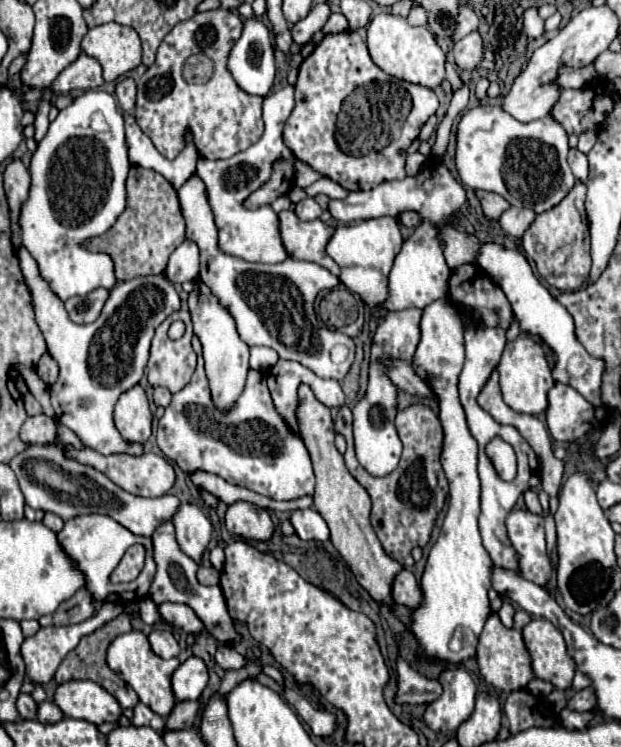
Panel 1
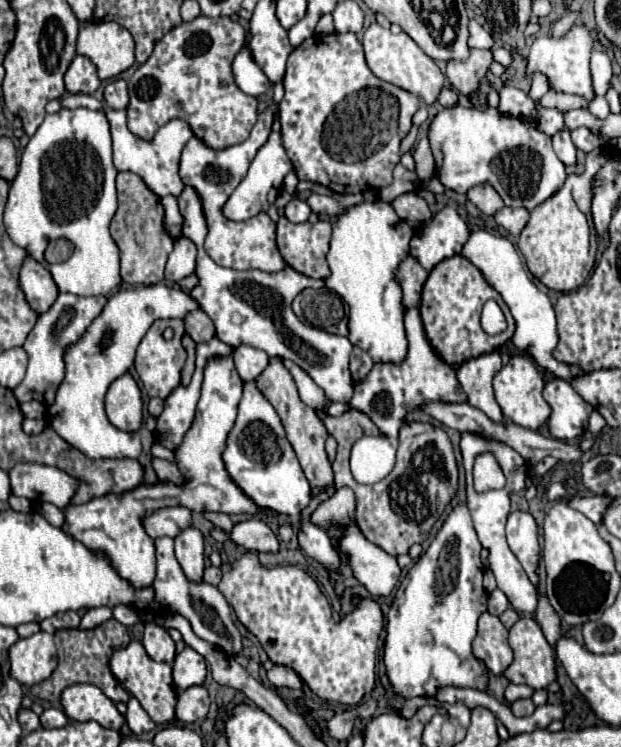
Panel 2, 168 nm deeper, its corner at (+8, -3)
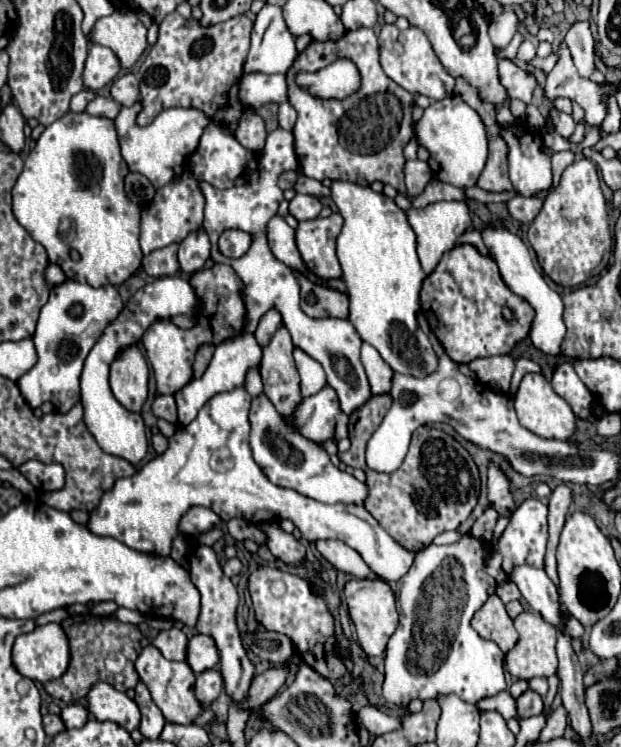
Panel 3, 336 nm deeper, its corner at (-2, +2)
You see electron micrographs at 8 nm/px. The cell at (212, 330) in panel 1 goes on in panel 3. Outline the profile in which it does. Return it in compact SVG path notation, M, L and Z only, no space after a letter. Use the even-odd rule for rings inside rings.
M244 389L214 395L190 425L176 429L162 455L156 455L132 477L118 479L112 491L104 493L100 507L90 513L88 529L96 535L114 537L136 551L164 557L170 555L172 541L180 535L178 521L194 505L214 509L222 521L238 517L254 525L266 523L270 513L274 519L290 519L300 529L302 539L310 543L320 539L344 541L362 555L380 579L398 581L410 569L414 555L400 547L362 505L326 505L270 483L248 445L250 403L252 397Z

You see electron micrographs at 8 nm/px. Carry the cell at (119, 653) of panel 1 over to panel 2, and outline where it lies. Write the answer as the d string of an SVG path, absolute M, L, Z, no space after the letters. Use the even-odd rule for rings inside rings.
M132 640L128 646L118 648L110 656L110 672L112 676L142 704L142 708L148 712L148 716L156 724L166 724L174 720L174 706L176 706L176 688L172 684L172 666L166 662L152 660L144 646L136 640Z

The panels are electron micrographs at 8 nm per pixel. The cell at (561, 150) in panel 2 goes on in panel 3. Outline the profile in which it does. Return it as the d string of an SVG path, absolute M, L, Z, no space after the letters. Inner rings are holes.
M550 109L550 117L552 117L552 125L554 129L562 135L562 137L570 137L574 133L574 121L570 115L562 113L562 111L556 111L556 109Z

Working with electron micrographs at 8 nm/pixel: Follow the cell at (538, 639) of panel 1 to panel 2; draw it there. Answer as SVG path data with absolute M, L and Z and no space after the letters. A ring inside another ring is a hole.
M522 616L512 628L510 628L510 648L514 650L514 662L510 664L510 668L504 672L504 676L514 682L514 684L526 684L534 690L544 690L548 688L552 682L556 682L556 652L554 648L548 644L546 636L542 634L540 624L534 620L534 616Z

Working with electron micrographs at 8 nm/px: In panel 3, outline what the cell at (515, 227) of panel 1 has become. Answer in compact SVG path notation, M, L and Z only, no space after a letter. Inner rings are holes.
M516 195L514 199L508 201L508 211L510 215L520 221L520 223L532 223L534 217L538 215L538 211L542 209L542 199L538 197L524 197L524 195Z

